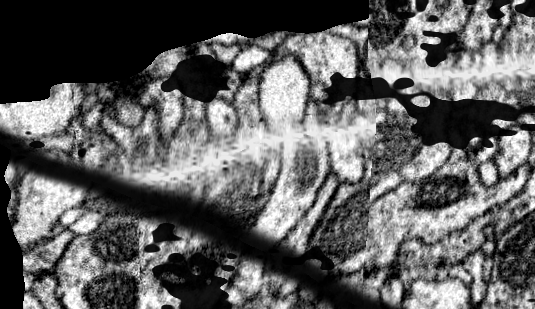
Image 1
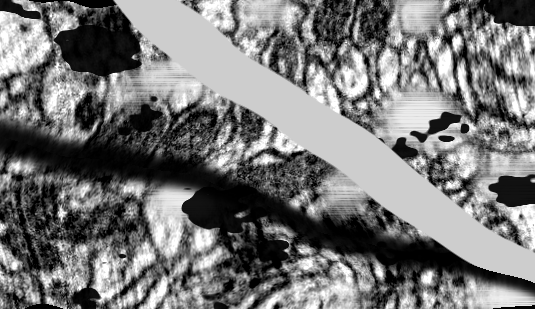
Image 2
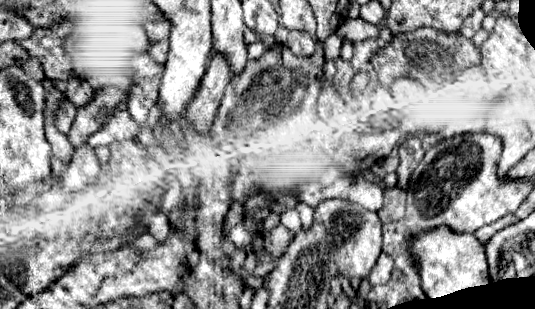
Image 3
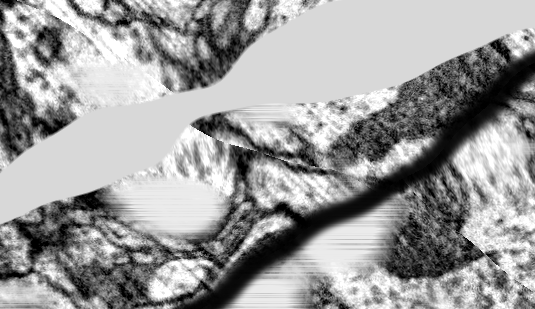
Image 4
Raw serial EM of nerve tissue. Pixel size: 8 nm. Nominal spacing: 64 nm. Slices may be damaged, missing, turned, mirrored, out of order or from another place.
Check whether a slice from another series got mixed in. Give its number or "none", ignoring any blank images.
4

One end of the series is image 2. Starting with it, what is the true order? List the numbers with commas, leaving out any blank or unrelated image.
2, 1, 3

